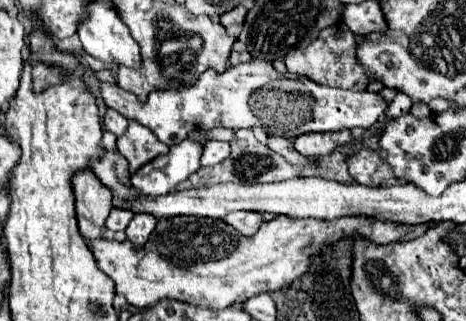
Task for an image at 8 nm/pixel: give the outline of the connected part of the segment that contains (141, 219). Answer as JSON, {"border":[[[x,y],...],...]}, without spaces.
{"border":[[[136,214],[132,218],[132,222],[128,224],[126,228],[126,234],[128,234],[128,240],[132,244],[136,244],[136,248],[144,246],[148,242],[148,236],[150,232],[156,228],[156,218],[154,216],[148,216],[148,214]]]}

